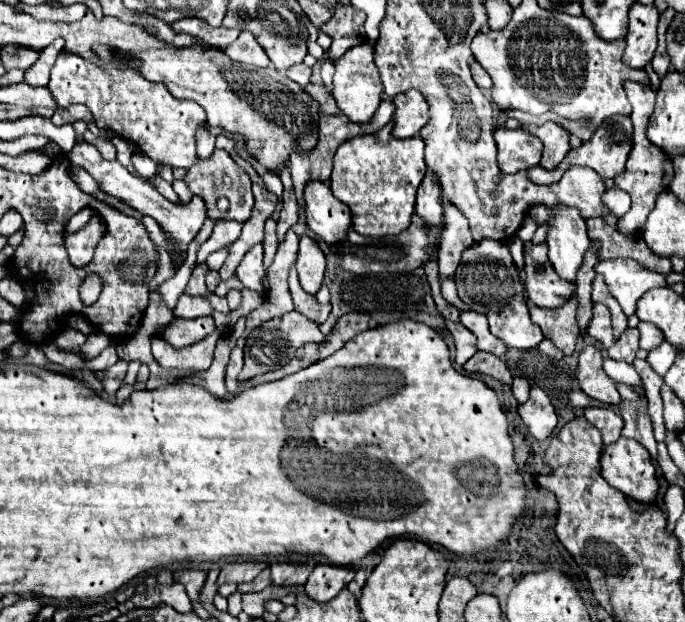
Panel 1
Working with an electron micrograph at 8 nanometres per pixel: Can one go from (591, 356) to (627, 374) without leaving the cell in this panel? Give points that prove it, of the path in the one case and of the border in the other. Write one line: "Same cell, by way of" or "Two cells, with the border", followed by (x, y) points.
Two cells, with the border (603, 358), (603, 367), (606, 371), (606, 374), (608, 374), (608, 376), (611, 376), (612, 380), (615, 380), (617, 383)

